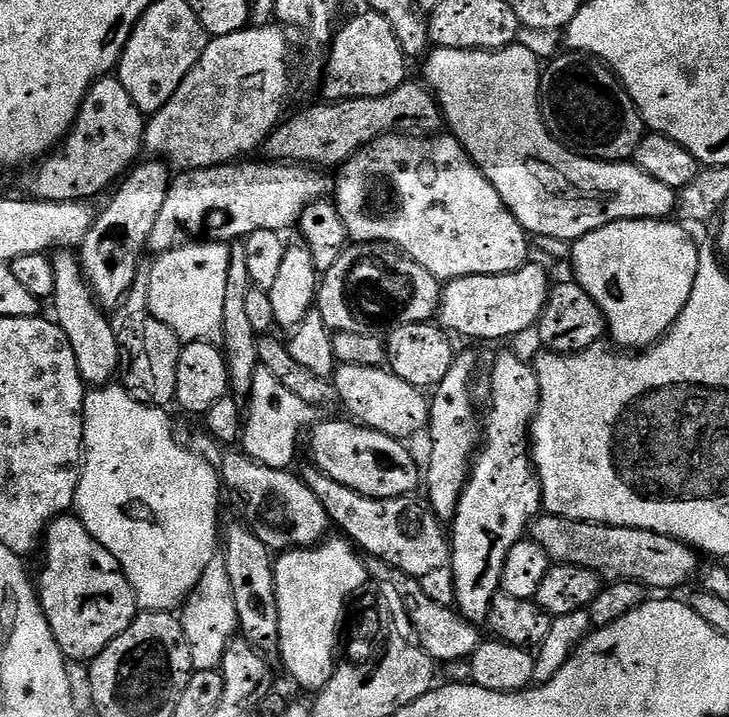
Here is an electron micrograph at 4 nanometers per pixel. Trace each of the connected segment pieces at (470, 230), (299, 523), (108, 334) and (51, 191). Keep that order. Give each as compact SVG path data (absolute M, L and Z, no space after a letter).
M393 134L380 136L374 143L368 144L362 150L355 152L345 164L339 165L339 172L340 177L334 180L334 203L348 231L349 241L357 244L389 245L393 249L403 252L405 256L410 257L414 262L418 262L418 266L430 270L430 274L434 274L436 279L441 282L457 280L463 276L510 274L514 270L518 270L523 264L529 263L529 233L524 231L523 226L518 222L518 218L514 218L514 214L510 214L510 210L504 205L502 198L498 198L498 190L494 190L494 186L490 186L490 182L484 177L482 170L478 170L478 166L468 157L459 140L451 134L437 134L434 136L401 136Z
M220 450L214 459L214 467L220 474L220 478L225 489L240 495L240 500L244 503L244 516L249 528L254 535L262 541L273 553L279 554L293 548L314 548L329 535L330 521L322 502L314 495L314 490L306 486L306 482L299 475L295 476L295 471L287 468L271 468L254 464L250 457L245 456L240 450Z
M60 250L51 257L54 270L54 294L50 305L56 311L54 323L70 338L74 346L74 358L78 358L78 370L85 385L103 386L117 379L120 370L120 337L108 321L109 313L101 308L92 294L92 287L84 276L79 255L72 250Z
M118 78L97 80L86 94L68 135L51 155L39 161L40 169L32 180L33 193L54 202L88 202L99 192L107 193L137 163L136 155L145 147L145 127L145 113L134 106L134 98L126 94L126 86Z

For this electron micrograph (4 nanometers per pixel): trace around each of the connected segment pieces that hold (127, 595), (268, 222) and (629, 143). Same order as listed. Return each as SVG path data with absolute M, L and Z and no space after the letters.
M75 514L59 516L49 524L42 541L43 552L44 569L40 572L40 584L38 580L38 595L42 610L46 614L46 622L69 661L91 662L98 654L102 654L102 650L106 650L106 646L110 646L110 642L114 642L114 638L122 635L136 621L138 605L134 590L122 566L118 566L118 558L114 558L114 554L110 554L106 546L99 544L88 533L79 516Z
M248 162L189 168L173 175L166 202L154 222L154 230L150 230L147 251L159 254L180 248L199 237L196 235L207 226L211 216L211 239L216 242L236 242L258 230L284 234L287 228L297 227L308 204L329 195L330 180L323 171L283 162L244 163Z
M569 51L567 55L558 57L549 68L547 65L540 77L540 114L548 133L571 152L592 160L605 159L604 148L617 148L628 155L625 157L635 157L636 148L646 135L646 125L624 85L607 64L579 52Z

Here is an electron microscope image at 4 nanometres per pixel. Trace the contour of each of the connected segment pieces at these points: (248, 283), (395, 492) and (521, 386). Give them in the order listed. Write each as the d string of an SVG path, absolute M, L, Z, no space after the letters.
M236 242L230 248L230 270L226 274L226 299L222 305L222 334L224 342L222 351L224 360L228 363L228 386L231 395L237 400L244 402L254 386L254 374L260 367L258 358L258 333L254 325L248 320L245 309L246 294L254 287L250 266L246 262L246 246L243 242Z
M351 419L324 420L312 432L311 463L325 472L334 482L342 482L350 490L362 494L366 498L385 500L410 496L422 484L422 468L404 449L401 441L393 436L375 432L373 428L365 428Z
M504 352L492 364L492 373L488 376L488 409L482 412L482 447L477 451L473 461L472 470L468 473L468 481L462 490L462 498L458 502L458 510L456 516L450 522L450 543L452 546L452 569L454 570L454 594L456 595L455 607L460 615L469 620L471 624L480 626L488 619L488 611L490 610L490 602L494 598L494 594L500 591L500 583L502 582L502 566L506 566L506 554L510 554L510 546L514 546L514 542L525 539L529 524L533 519L542 512L542 497L540 494L540 479L536 477L536 466L532 462L532 454L530 451L530 429L532 420L536 417L536 411L540 405L540 387L538 386L538 378L536 377L535 367L531 363L528 364L520 356L515 356L512 352Z

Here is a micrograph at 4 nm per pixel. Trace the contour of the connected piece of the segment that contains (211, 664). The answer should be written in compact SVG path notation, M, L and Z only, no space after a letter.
M218 554L212 559L210 566L206 566L206 574L202 574L198 586L194 586L194 590L184 601L178 619L190 646L193 669L198 672L217 671L226 654L226 646L238 632L234 590L230 590L230 574L226 570L223 555Z

